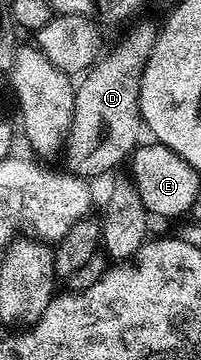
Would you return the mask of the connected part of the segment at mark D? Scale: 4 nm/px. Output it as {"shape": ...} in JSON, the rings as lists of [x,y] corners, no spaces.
{"shape":[[[141,22],[138,26],[131,27],[122,36],[121,43],[110,54],[108,51],[76,83],[73,119],[63,143],[64,169],[68,173],[75,174],[78,178],[94,180],[100,174],[115,169],[137,149],[142,141],[141,134],[143,135],[141,105],[137,102],[141,95],[141,77],[155,48],[158,33],[158,23]]]}

